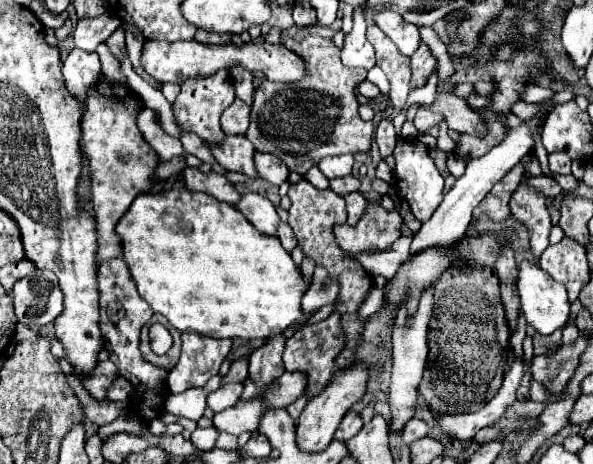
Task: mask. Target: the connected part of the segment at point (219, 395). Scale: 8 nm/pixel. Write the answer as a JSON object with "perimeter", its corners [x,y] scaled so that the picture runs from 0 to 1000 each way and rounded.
{"perimeter":[[[406,825],[379,830],[376,838],[366,838],[366,843],[359,843],[359,847],[349,856],[349,873],[352,873],[363,890],[369,890],[369,886],[376,886],[376,881],[386,881],[386,877],[393,877],[393,873],[403,864],[406,843],[410,843],[410,830],[406,830]]]}

